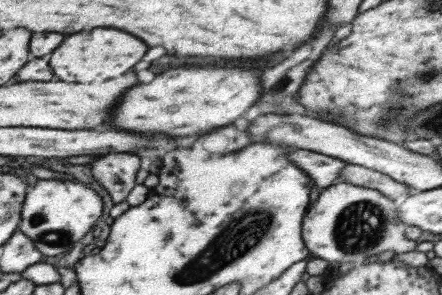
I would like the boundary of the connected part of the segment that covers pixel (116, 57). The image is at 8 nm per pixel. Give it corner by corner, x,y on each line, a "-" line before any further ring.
90,30
68,36
48,58
52,78
64,82
108,80
130,70
146,52
146,44
122,30

